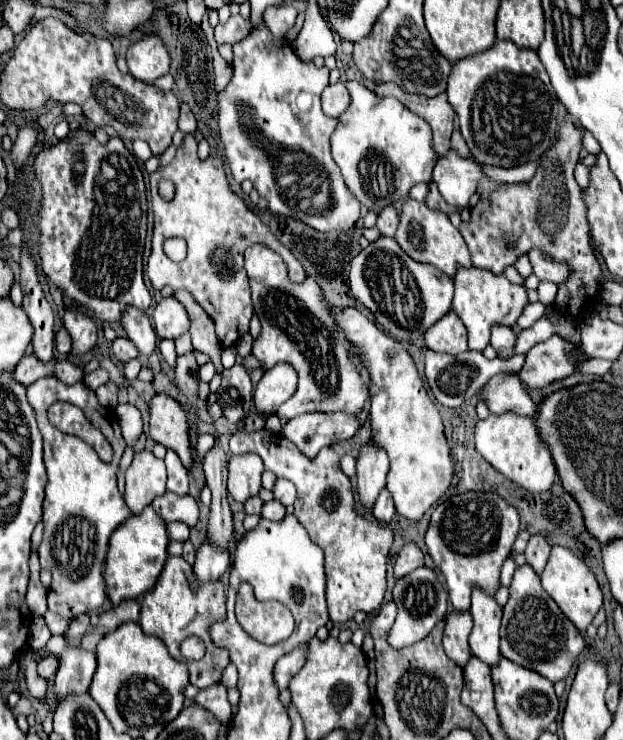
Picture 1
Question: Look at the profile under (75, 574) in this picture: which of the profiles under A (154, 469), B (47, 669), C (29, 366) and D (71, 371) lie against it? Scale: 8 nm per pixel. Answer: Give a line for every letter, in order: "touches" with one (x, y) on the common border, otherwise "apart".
A: touches (127, 505)
B: apart
C: touches (39, 378)
D: touches (60, 379)

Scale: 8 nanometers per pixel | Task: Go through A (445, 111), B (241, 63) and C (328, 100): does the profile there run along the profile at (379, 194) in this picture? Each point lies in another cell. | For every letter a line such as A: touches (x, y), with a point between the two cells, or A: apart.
A: touches (412, 112)
B: touches (339, 168)
C: touches (349, 99)

